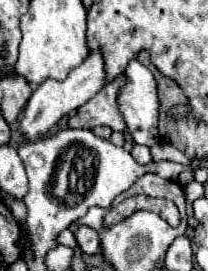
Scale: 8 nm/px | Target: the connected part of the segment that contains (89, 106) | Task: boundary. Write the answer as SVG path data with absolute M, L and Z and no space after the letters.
M120 75L112 83L108 83L104 89L94 95L86 105L82 105L74 117L70 117L70 127L78 129L92 129L96 125L106 125L112 131L124 131L124 119L118 113L118 89L124 85L124 77Z

